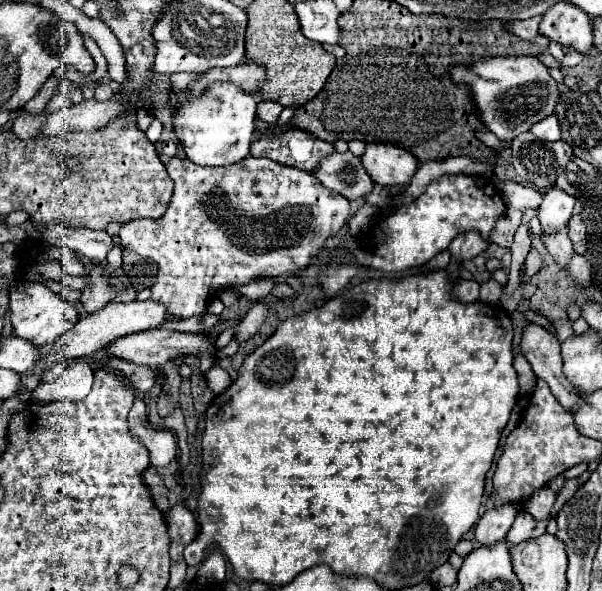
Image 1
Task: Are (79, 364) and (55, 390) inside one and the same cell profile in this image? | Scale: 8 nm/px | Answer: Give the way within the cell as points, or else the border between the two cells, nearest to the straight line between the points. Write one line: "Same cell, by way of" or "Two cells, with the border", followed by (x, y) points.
Same cell, by way of (70, 383)

